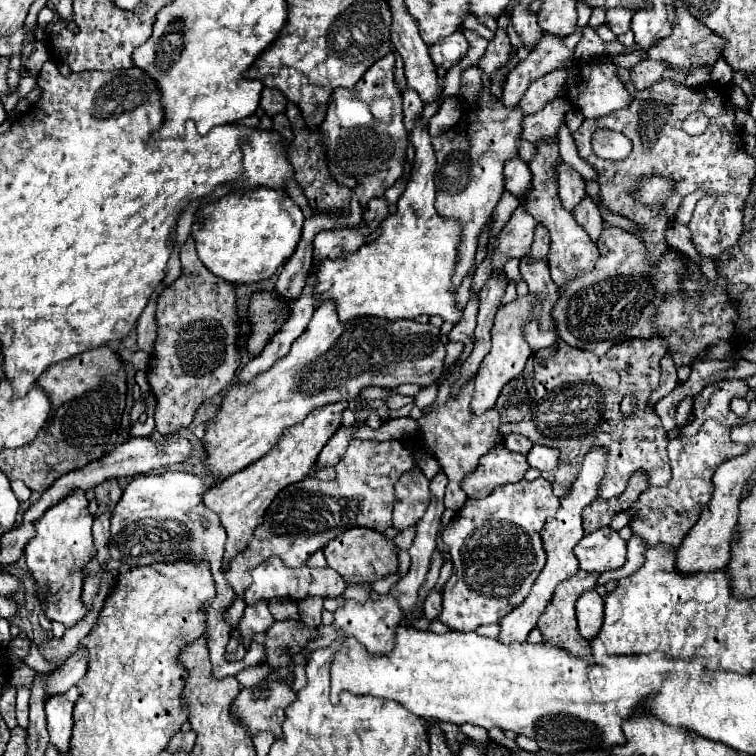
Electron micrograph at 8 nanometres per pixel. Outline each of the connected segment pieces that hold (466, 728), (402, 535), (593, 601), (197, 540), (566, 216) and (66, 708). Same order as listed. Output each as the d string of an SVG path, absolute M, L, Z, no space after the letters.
M463 724L460 726L460 729L467 737L476 742L485 742L490 740L488 731L482 727L471 724Z
M416 524L406 528L405 530L397 534L393 540L396 546L398 546L400 549L408 550L413 543L415 535L416 535Z
M586 590L578 602L576 602L576 620L578 620L578 630L584 638L592 640L600 626L602 626L602 612L604 610L604 600L596 590Z
M162 472L162 474L140 474L136 476L124 490L120 502L112 514L112 538L110 538L110 556L128 566L148 566L154 562L208 562L212 568L212 576L216 580L216 598L212 608L206 614L206 633L210 662L216 678L238 674L240 670L262 664L265 660L263 644L252 642L249 651L240 661L224 660L224 645L230 639L231 626L225 621L224 614L234 602L234 590L226 582L226 572L222 570L224 558L224 542L226 530L218 522L218 514L212 514L208 506L204 506L202 496L206 492L206 484L202 476L190 472Z
M558 140L554 142L538 142L538 154L536 158L528 164L530 172L532 172L532 190L528 194L528 198L524 200L524 206L530 214L534 214L534 218L538 218L540 224L544 224L552 236L552 246L550 246L550 254L548 254L548 264L550 264L550 272L552 272L552 280L554 284L562 290L566 288L566 284L574 278L584 274L584 270L592 270L596 260L598 260L598 246L592 242L590 236L586 236L586 230L582 230L582 226L578 226L578 222L572 218L570 212L566 212L558 200L558 192L556 192L556 182L554 182L554 162L558 158Z
M70 688L66 694L58 694L54 698L46 700L46 722L48 722L48 732L50 732L50 742L62 752L68 750L70 734L72 734L72 710L74 702L78 700L80 690Z

